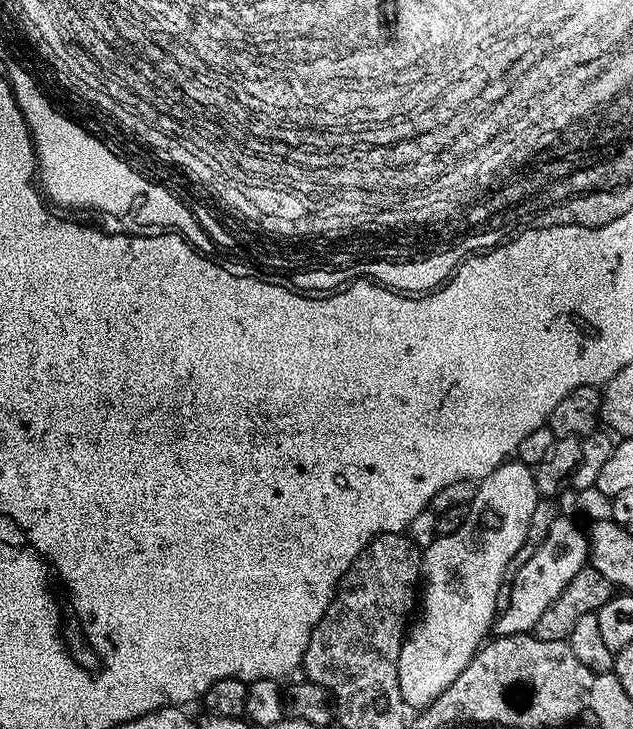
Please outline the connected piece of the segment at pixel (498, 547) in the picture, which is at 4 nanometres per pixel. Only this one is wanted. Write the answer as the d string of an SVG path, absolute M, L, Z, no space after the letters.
M505 462L499 464L494 471L486 477L485 480L479 481L476 485L476 497L473 498L472 503L468 505L468 514L462 526L457 532L450 535L438 536L432 544L421 553L421 584L420 584L420 611L422 614L420 620L417 622L415 628L409 631L408 637L404 640L402 647L399 650L398 660L398 684L399 690L402 691L402 698L407 707L416 708L415 710L423 710L437 700L450 686L450 682L454 682L462 670L469 665L476 652L478 652L489 635L487 632L491 631L495 618L498 614L497 598L498 590L503 587L505 583L504 574L509 571L511 567L514 554L518 550L518 546L522 546L522 542L526 542L526 530L530 530L530 518L534 515L534 506L538 499L536 491L536 473L527 464L519 462Z

